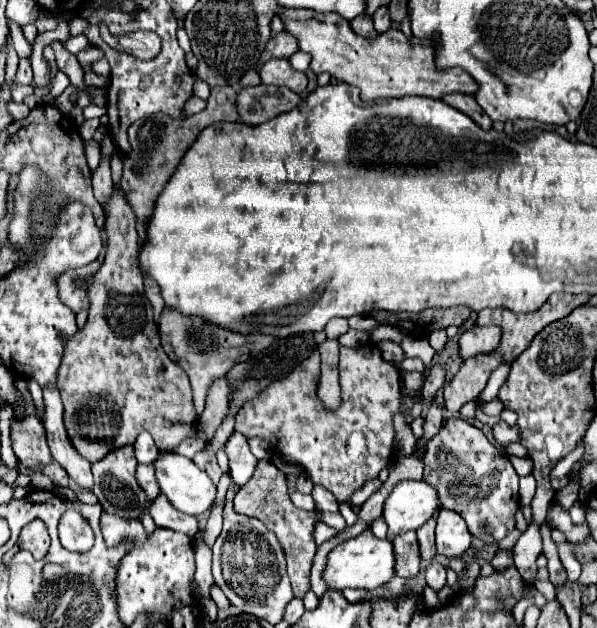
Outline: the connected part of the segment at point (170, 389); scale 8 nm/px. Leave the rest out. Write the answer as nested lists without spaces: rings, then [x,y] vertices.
[[[119,186],[111,194],[105,216],[107,232],[107,256],[95,278],[89,282],[89,318],[71,340],[65,344],[63,362],[59,366],[57,386],[63,398],[65,430],[73,448],[91,464],[107,456],[111,450],[133,444],[135,438],[147,430],[159,450],[171,450],[179,446],[187,436],[195,434],[195,410],[191,400],[191,386],[187,374],[167,358],[161,348],[157,324],[153,320],[153,308],[143,290],[143,274],[139,270],[139,246],[135,232],[135,214],[123,200]]]

